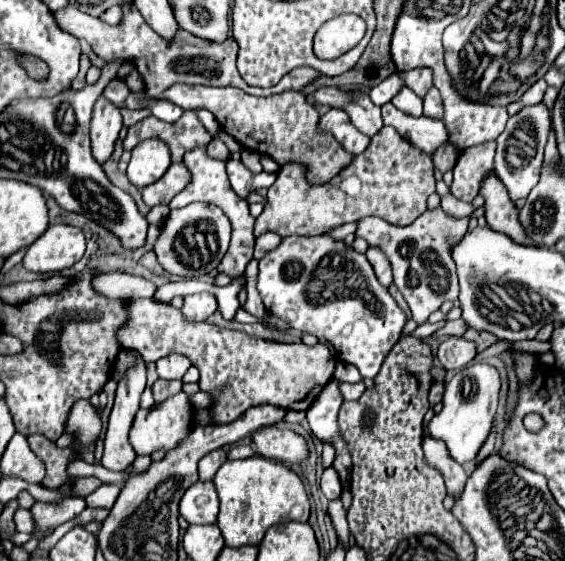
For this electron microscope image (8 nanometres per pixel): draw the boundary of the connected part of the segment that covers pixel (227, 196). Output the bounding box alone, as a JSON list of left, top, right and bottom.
[169,147,255,277]

